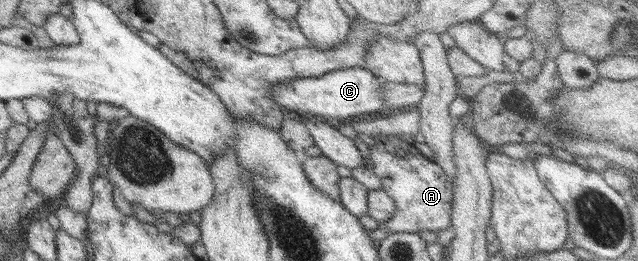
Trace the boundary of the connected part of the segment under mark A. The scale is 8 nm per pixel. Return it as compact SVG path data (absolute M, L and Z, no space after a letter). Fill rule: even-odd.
M376 135L373 138L375 146L370 148L369 155L364 160L364 165L379 177L383 191L389 194L396 207L394 216L385 223L380 223L379 228L387 227L389 231L395 233L417 233L418 231L432 231L435 233L449 228L452 208L452 183L449 182L449 178L445 176L441 167L423 156L414 144L397 136Z

